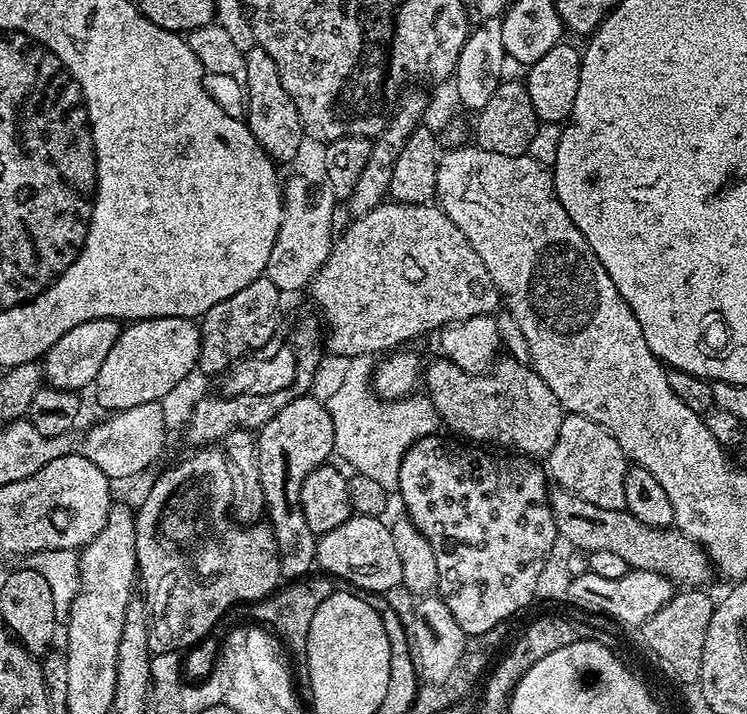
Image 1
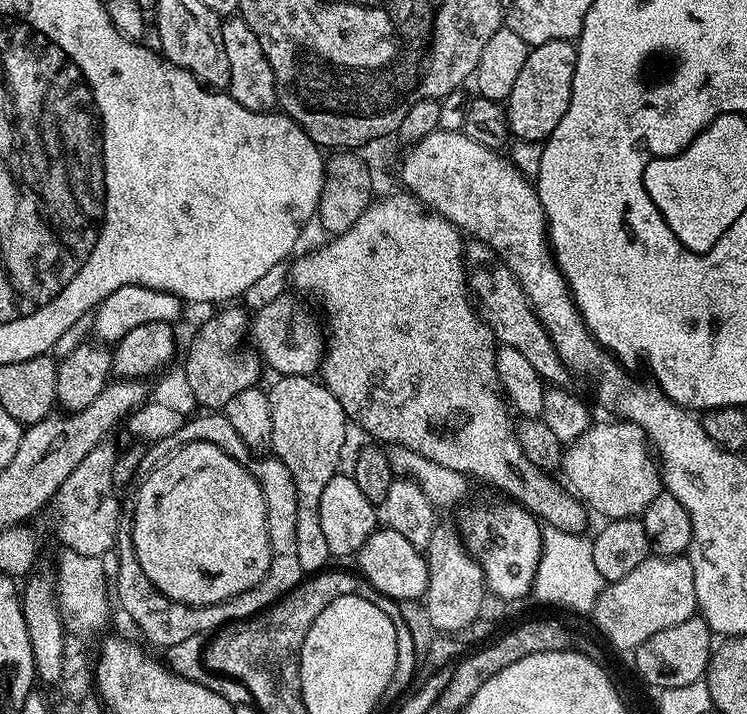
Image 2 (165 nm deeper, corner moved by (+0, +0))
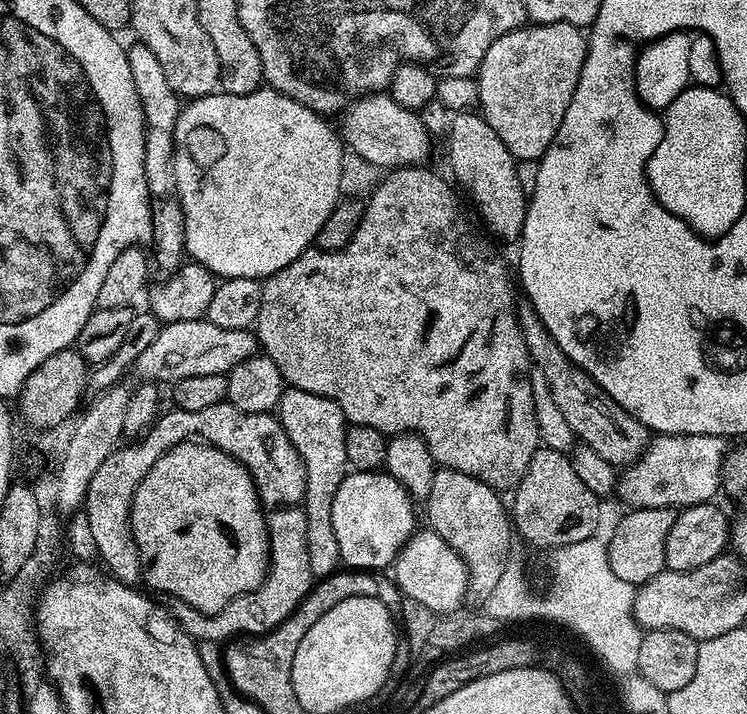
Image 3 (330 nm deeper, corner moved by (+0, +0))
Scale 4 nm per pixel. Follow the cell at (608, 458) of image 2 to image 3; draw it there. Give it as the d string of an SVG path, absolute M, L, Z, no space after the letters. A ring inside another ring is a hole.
M657 435L649 441L643 455L627 465L617 479L615 495L621 496L633 508L689 508L691 504L706 504L713 499L722 484L724 459L728 453L727 441L714 435Z

